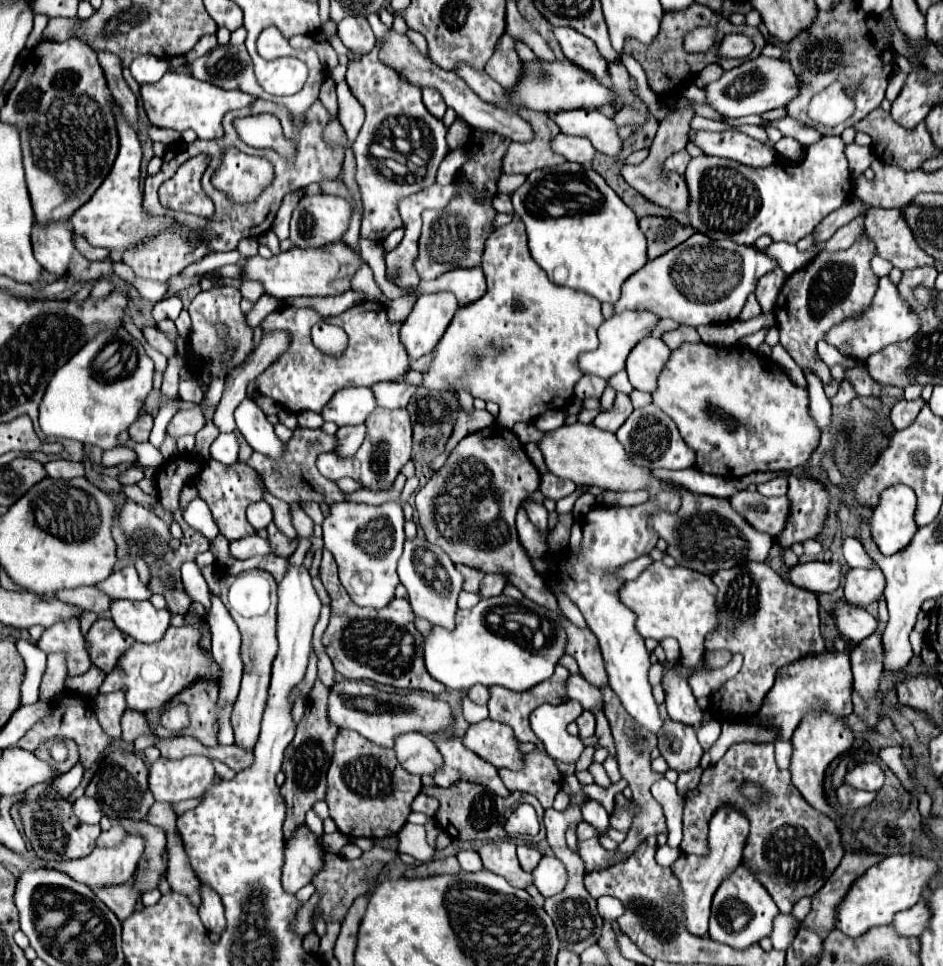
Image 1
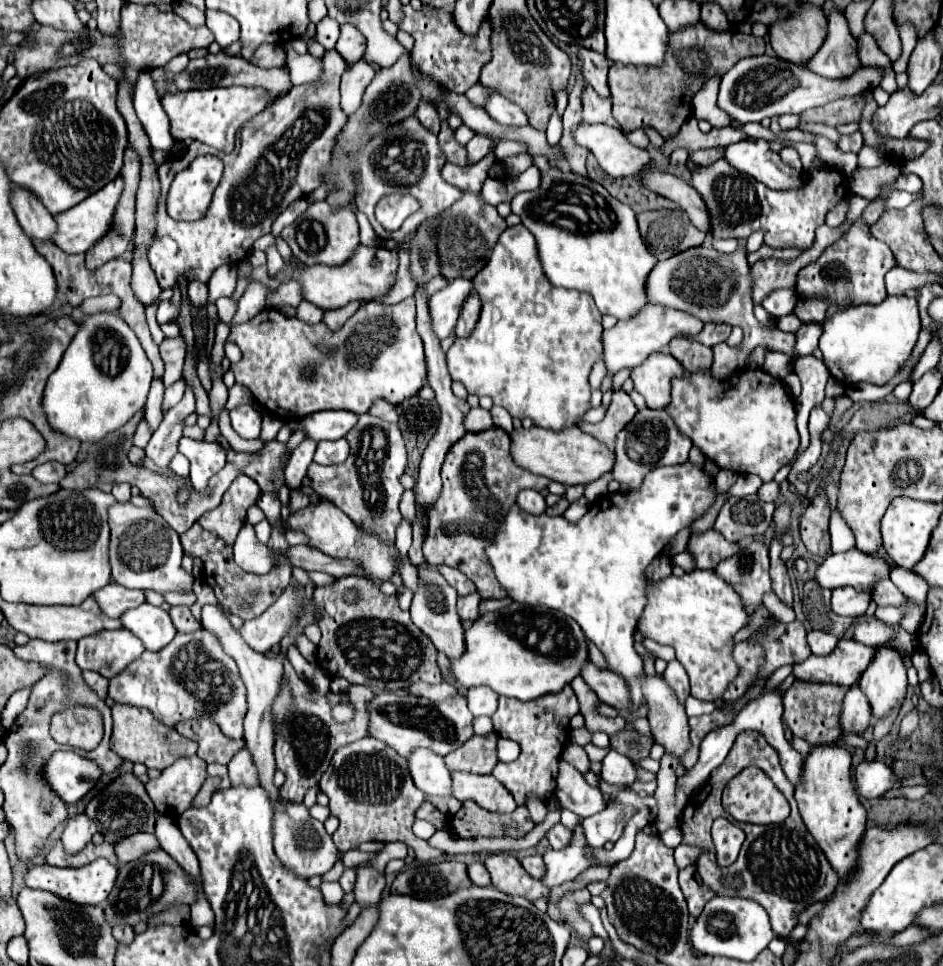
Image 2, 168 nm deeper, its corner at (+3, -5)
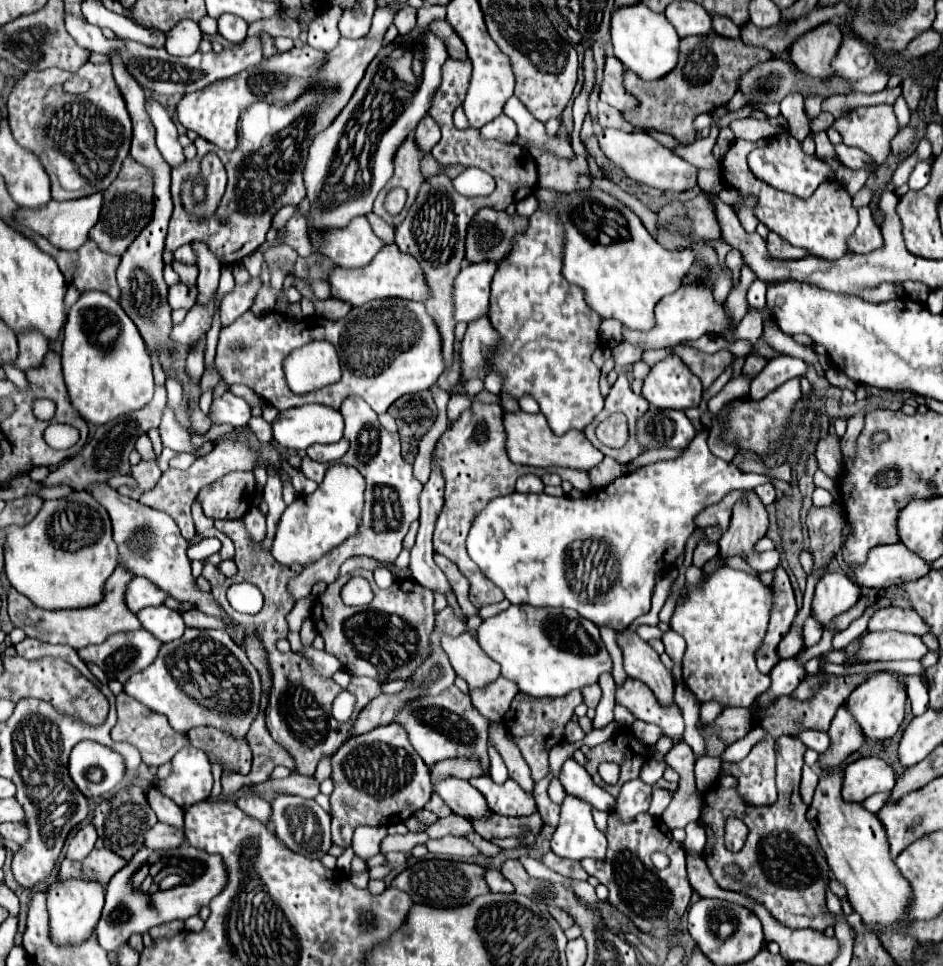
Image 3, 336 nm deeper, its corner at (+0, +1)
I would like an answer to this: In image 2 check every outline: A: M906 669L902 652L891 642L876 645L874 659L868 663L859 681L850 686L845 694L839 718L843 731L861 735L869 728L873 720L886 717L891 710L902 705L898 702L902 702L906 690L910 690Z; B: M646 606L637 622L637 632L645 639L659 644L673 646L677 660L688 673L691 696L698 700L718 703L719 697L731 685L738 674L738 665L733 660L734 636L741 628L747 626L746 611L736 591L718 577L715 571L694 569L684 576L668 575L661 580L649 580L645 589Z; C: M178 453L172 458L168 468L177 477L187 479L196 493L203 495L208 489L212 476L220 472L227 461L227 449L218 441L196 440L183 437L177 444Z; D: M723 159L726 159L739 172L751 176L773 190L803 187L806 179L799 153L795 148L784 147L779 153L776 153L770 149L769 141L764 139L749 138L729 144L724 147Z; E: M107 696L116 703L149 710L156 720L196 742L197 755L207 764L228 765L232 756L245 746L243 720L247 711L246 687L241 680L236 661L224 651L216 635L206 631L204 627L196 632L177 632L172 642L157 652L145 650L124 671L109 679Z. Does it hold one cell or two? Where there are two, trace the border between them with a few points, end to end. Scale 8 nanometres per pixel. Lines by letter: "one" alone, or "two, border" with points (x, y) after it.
A: two, border (859, 681), (860, 690), (867, 699), (873, 719)
B: one
C: two, border (178, 453), (180, 452), (189, 461), (187, 479)
D: two, border (779, 153), (778, 155), (785, 162), (794, 168), (802, 170)
E: two, border (173, 727), (180, 720), (192, 719), (205, 714), (226, 736), (242, 739)

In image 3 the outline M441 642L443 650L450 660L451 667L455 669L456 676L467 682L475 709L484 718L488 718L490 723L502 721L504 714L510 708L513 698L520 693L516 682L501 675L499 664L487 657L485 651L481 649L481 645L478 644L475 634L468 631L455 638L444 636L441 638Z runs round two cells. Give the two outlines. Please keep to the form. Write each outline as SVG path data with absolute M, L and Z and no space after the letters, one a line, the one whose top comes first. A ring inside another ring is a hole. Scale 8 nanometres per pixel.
M468 631L455 638L444 636L441 638L441 642L443 650L450 660L451 667L455 669L456 676L465 680L470 689L484 688L502 676L499 664L487 657L485 651L481 649L481 645L478 644L475 634Z
M500 676L484 688L470 689L470 697L475 709L488 718L490 723L499 723L509 710L515 695L520 693L516 682Z

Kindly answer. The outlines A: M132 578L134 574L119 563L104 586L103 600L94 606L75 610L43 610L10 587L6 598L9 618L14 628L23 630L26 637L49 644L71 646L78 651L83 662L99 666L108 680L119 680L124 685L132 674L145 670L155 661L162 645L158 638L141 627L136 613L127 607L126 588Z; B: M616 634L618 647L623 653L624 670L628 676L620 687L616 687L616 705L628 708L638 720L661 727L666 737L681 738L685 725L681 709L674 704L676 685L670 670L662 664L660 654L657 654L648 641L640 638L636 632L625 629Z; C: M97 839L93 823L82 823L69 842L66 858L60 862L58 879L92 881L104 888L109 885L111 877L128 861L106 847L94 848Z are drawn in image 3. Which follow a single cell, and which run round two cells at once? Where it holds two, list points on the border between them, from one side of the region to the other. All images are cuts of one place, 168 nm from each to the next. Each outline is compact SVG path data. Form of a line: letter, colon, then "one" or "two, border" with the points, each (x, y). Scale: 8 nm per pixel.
A: two, border (141, 627), (130, 631), (118, 631), (109, 635), (100, 643), (90, 644), (77, 650)
B: two, border (627, 677), (642, 681), (661, 703), (673, 704)
C: two, border (94, 848), (82, 860), (76, 861), (66, 857)

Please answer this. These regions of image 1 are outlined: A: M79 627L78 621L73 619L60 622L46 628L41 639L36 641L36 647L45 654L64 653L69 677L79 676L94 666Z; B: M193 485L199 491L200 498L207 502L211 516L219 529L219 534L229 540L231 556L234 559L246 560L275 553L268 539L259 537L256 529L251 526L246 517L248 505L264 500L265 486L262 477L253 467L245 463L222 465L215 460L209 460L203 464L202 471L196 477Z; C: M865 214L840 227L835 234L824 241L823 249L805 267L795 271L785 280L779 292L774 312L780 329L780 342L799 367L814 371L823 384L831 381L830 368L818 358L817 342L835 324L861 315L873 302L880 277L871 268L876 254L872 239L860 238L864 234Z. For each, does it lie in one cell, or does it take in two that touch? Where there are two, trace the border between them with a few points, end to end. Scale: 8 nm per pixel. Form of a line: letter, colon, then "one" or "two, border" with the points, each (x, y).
A: one
B: two, border (255, 532), (253, 531), (229, 542)
C: two, border (859, 238), (844, 249), (834, 251), (822, 249)

